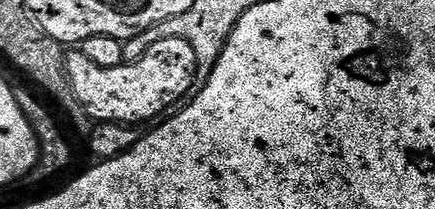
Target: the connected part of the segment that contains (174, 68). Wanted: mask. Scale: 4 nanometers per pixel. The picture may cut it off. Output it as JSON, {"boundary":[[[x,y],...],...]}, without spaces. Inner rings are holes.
{"boundary":[[[180,39],[157,41],[137,61],[124,62],[113,69],[101,69],[101,65],[93,65],[93,61],[85,57],[83,50],[71,49],[66,52],[65,66],[67,83],[91,120],[96,124],[128,125],[147,125],[150,119],[158,120],[162,111],[170,112],[170,107],[178,99],[185,98],[187,94],[188,98],[196,86],[195,74],[199,68],[193,45]]]}

